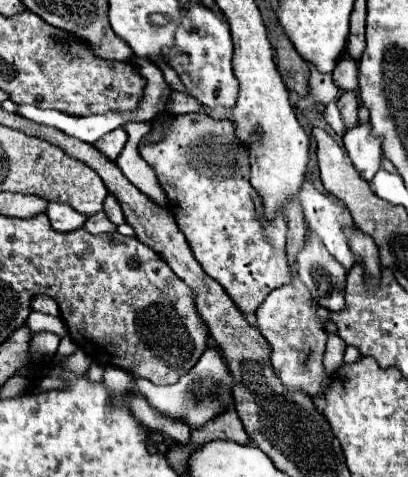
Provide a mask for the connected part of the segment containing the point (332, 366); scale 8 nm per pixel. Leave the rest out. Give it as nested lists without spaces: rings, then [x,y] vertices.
[[[328,335],[326,355],[324,355],[324,367],[328,373],[334,373],[342,365],[344,349],[346,349],[346,343],[338,335]]]

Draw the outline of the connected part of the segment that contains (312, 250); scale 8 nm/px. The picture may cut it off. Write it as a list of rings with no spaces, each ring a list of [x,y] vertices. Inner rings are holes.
[[[314,235],[306,239],[306,247],[298,255],[298,275],[320,307],[332,313],[346,307],[346,271]]]

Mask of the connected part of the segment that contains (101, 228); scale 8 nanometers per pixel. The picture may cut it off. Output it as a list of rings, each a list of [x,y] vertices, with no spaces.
[[[100,211],[100,213],[96,213],[96,215],[90,215],[88,219],[86,219],[86,223],[84,223],[84,229],[88,231],[88,233],[114,233],[116,231],[116,225]]]

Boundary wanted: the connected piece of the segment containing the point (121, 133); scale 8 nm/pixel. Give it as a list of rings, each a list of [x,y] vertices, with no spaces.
[[[118,127],[118,129],[114,129],[114,131],[106,133],[100,141],[96,141],[96,143],[94,143],[94,147],[96,147],[96,149],[100,149],[100,153],[102,153],[104,157],[108,157],[108,159],[116,161],[116,159],[118,159],[118,155],[120,155],[120,151],[124,149],[126,141],[128,141],[126,131],[124,131],[122,127]]]

